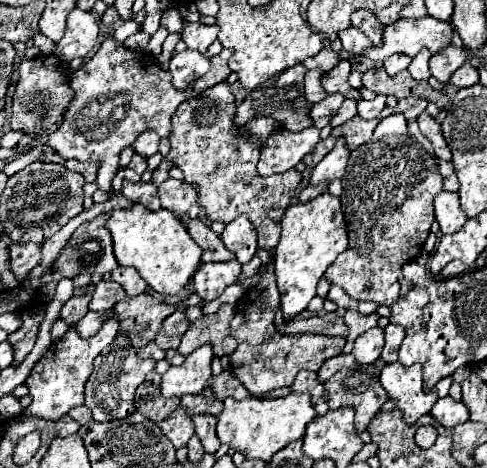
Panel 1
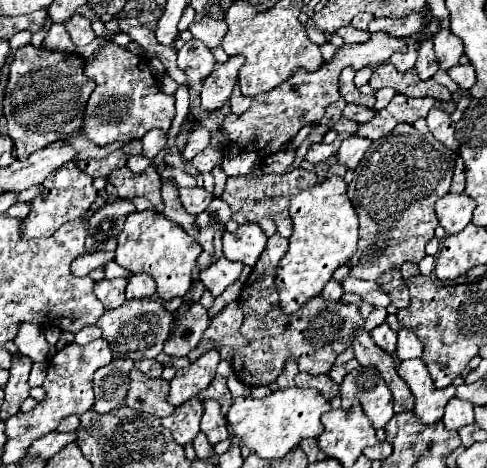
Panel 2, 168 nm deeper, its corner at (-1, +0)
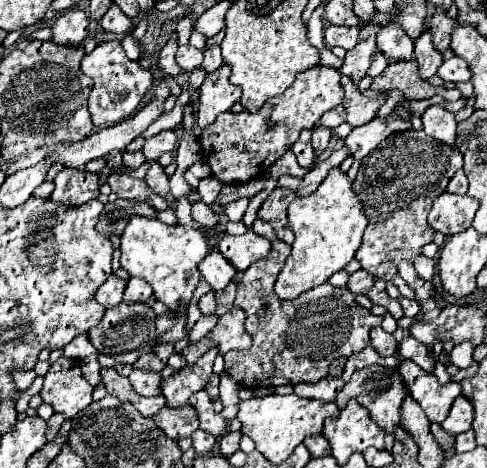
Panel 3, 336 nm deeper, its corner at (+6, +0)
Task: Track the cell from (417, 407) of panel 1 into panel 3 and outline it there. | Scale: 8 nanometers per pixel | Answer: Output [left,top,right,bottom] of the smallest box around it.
[399,359,461,423]

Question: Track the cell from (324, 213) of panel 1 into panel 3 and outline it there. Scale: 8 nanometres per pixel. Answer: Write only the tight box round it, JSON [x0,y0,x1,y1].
[275,167,369,299]

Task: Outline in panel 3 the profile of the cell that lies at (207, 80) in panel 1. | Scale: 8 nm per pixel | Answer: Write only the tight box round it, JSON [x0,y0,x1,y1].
[197,65,241,129]

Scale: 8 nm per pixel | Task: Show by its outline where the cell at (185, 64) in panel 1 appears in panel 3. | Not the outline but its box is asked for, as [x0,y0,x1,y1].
[177,45,203,71]

